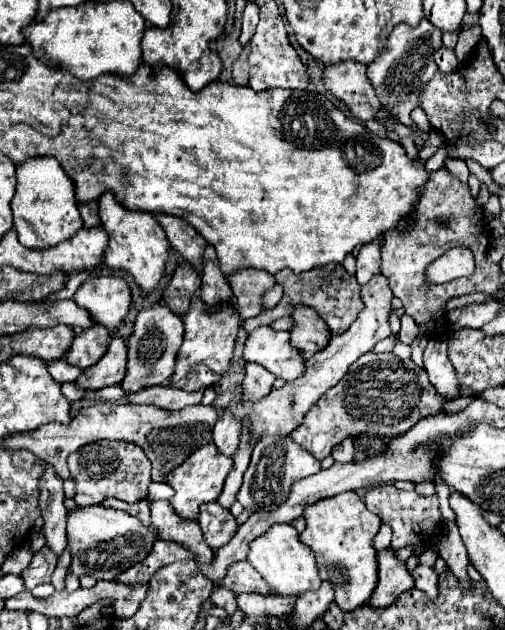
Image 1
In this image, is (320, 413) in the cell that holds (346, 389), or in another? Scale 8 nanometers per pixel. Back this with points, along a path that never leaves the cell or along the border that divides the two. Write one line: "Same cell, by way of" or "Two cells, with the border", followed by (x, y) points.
Same cell, by way of (334, 404)

